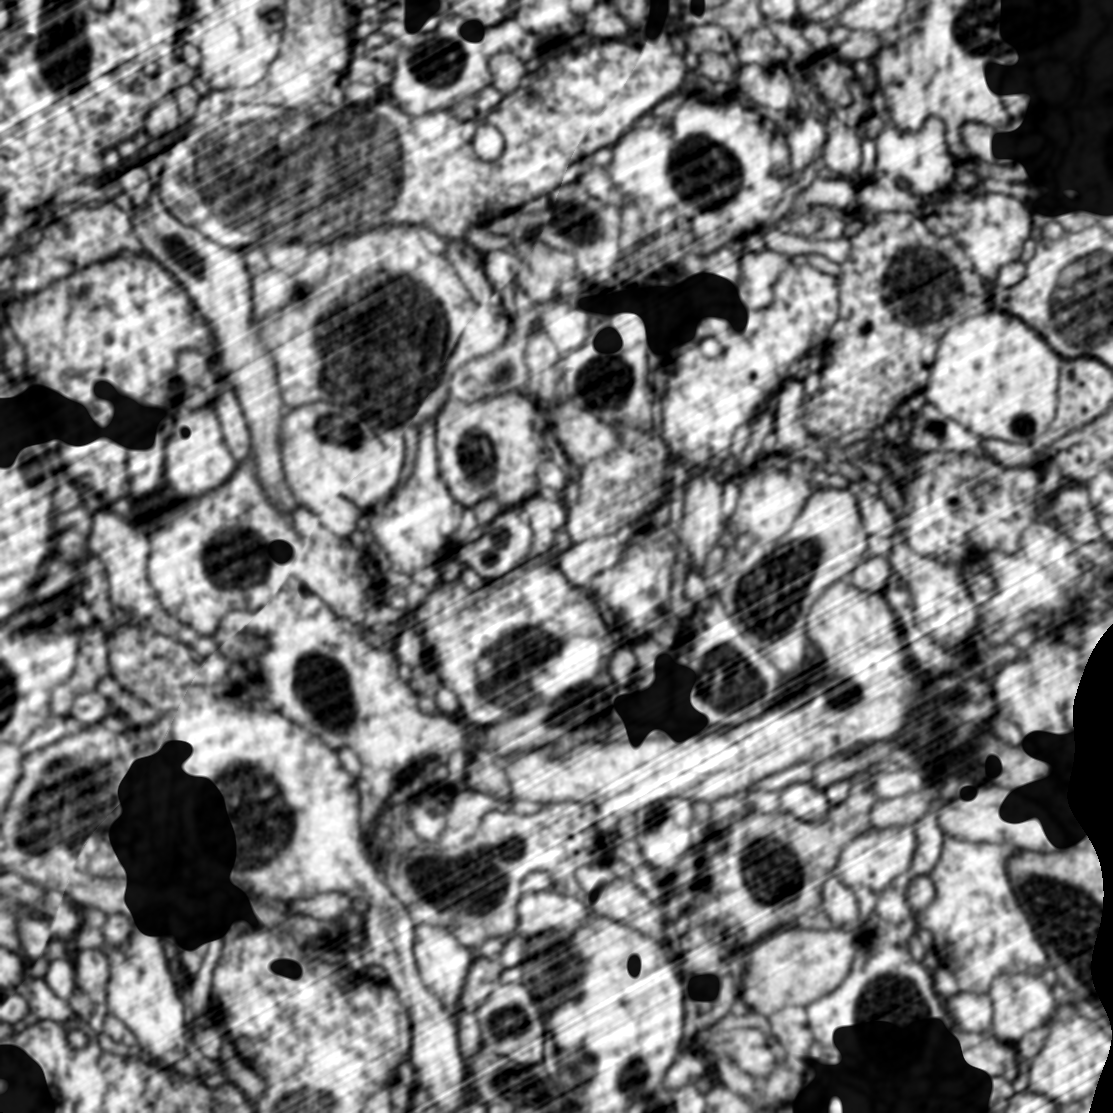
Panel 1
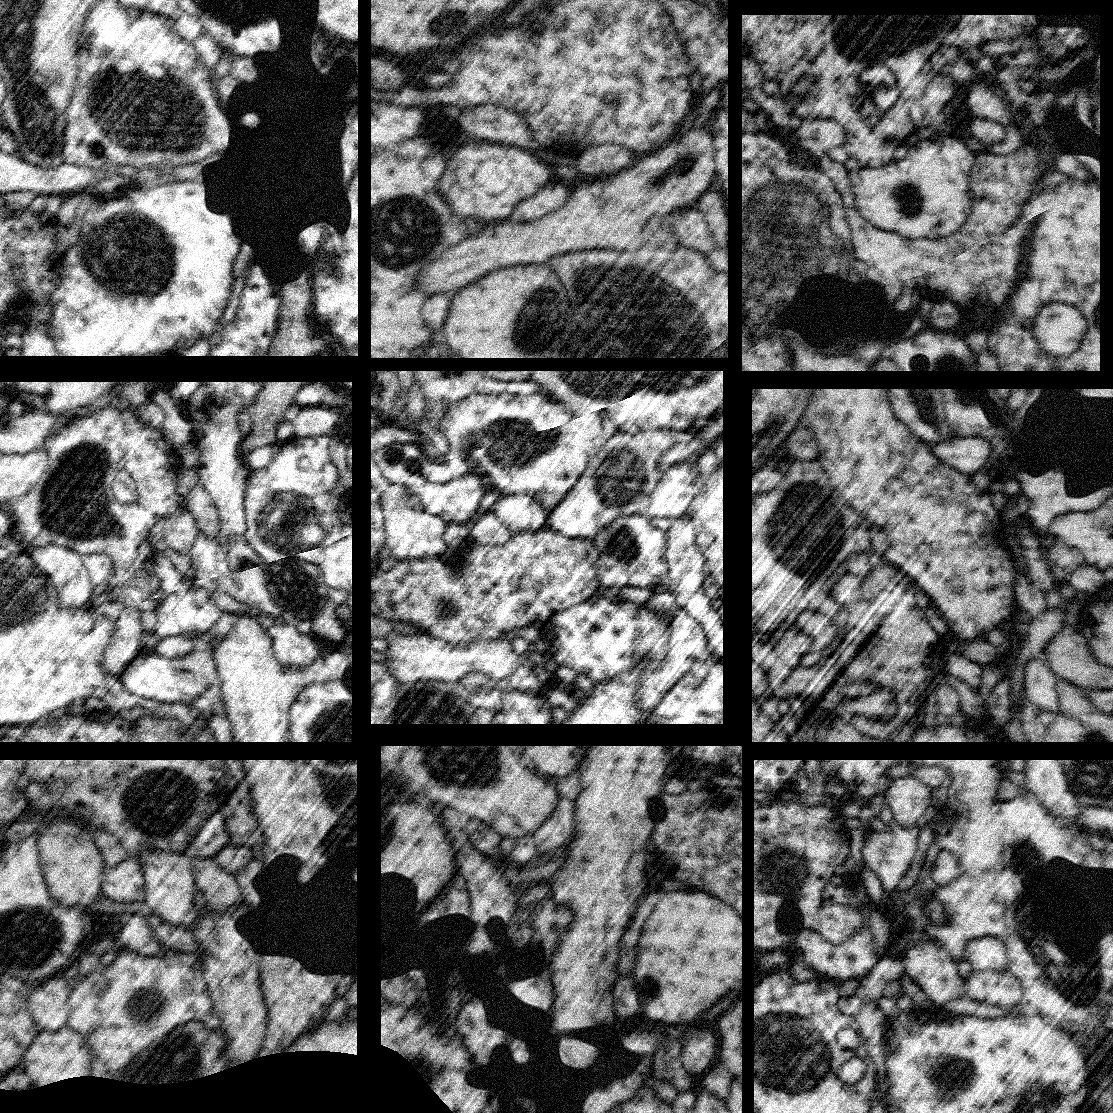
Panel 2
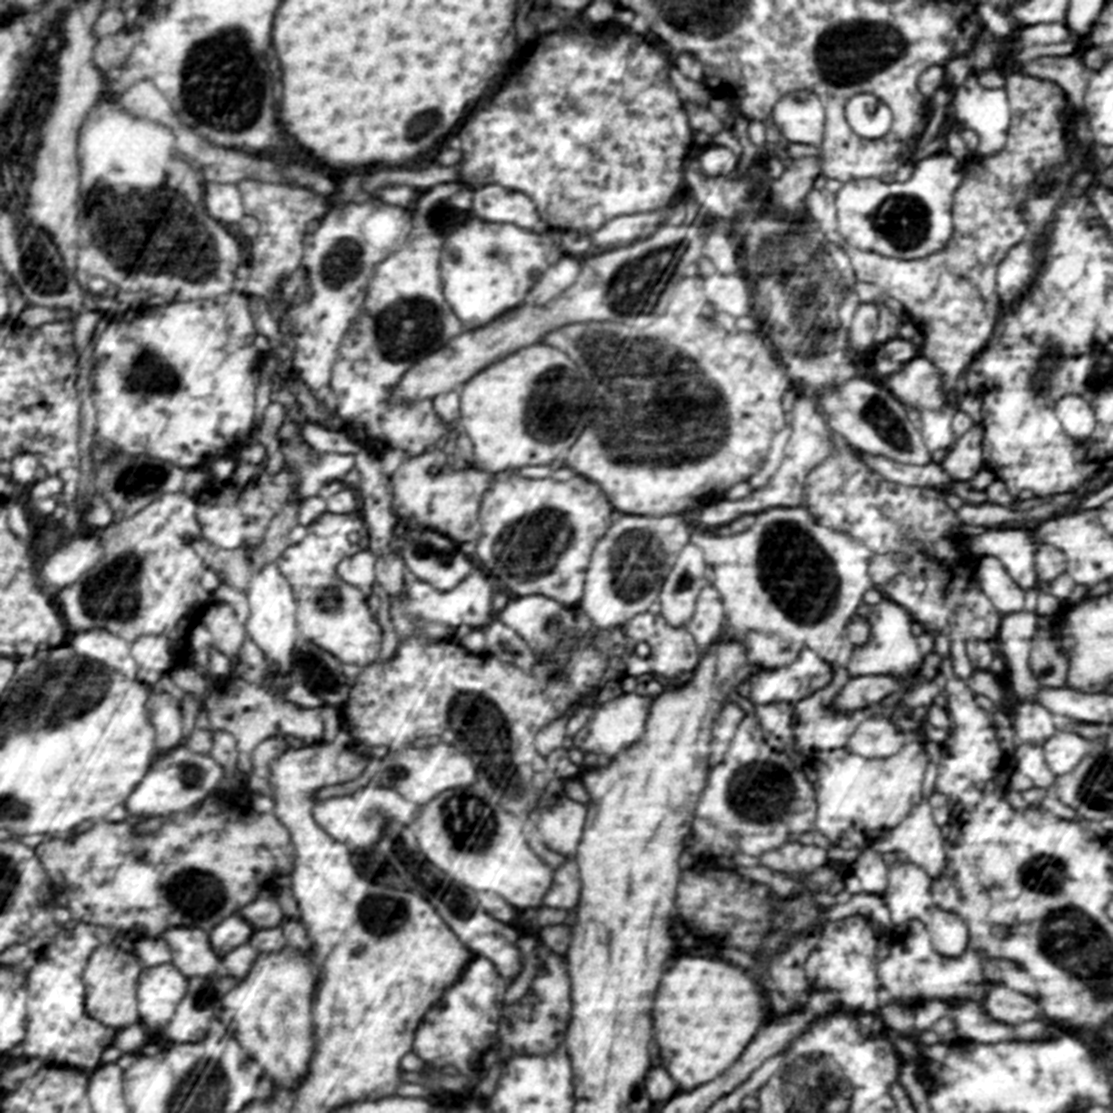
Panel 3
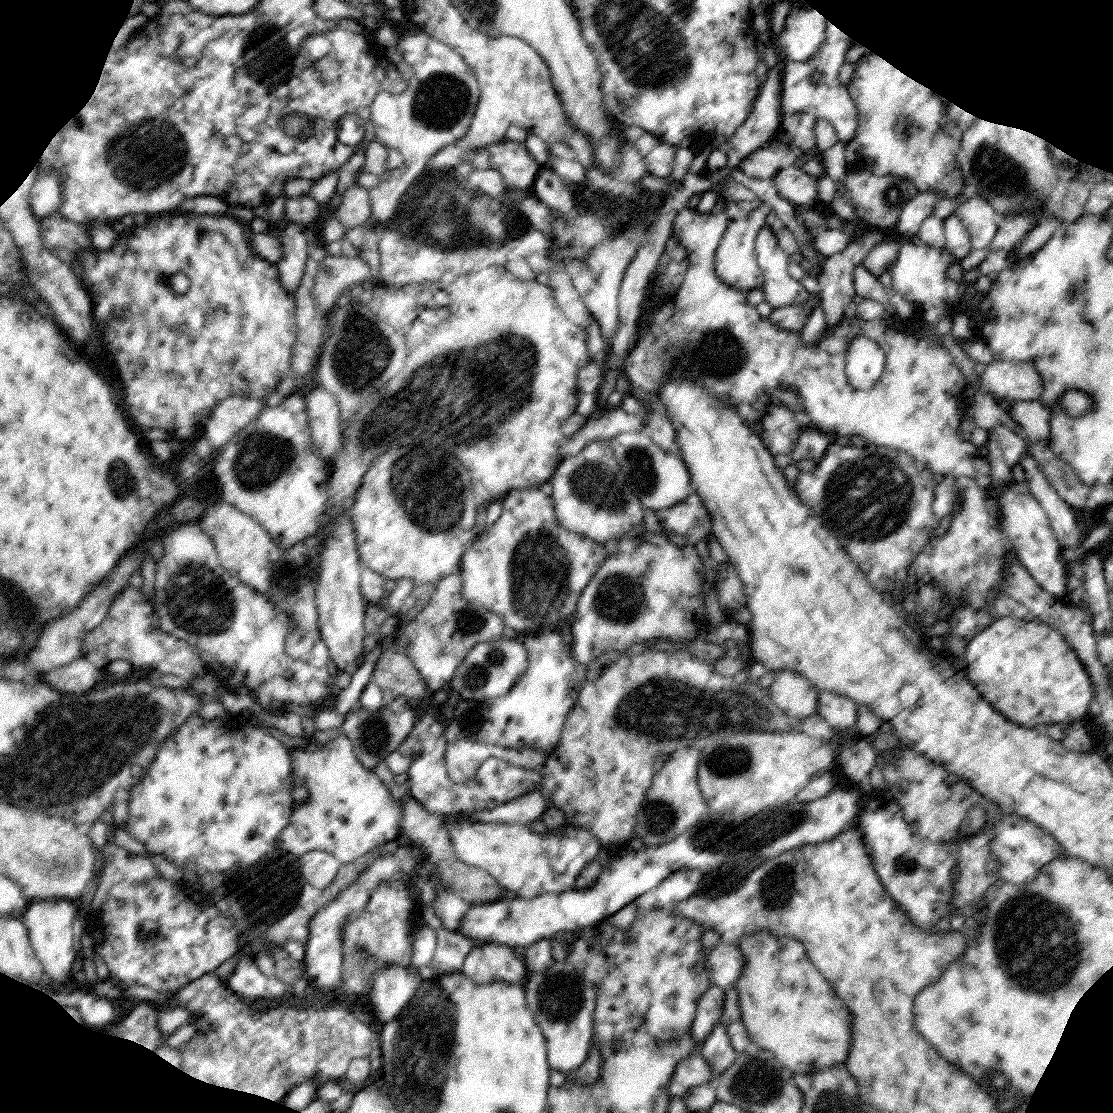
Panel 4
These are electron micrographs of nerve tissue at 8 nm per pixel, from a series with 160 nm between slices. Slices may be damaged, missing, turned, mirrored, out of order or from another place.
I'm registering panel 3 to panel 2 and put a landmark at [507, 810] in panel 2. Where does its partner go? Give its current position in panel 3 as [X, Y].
[522, 888]

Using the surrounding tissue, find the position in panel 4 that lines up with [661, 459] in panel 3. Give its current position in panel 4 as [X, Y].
[524, 417]

